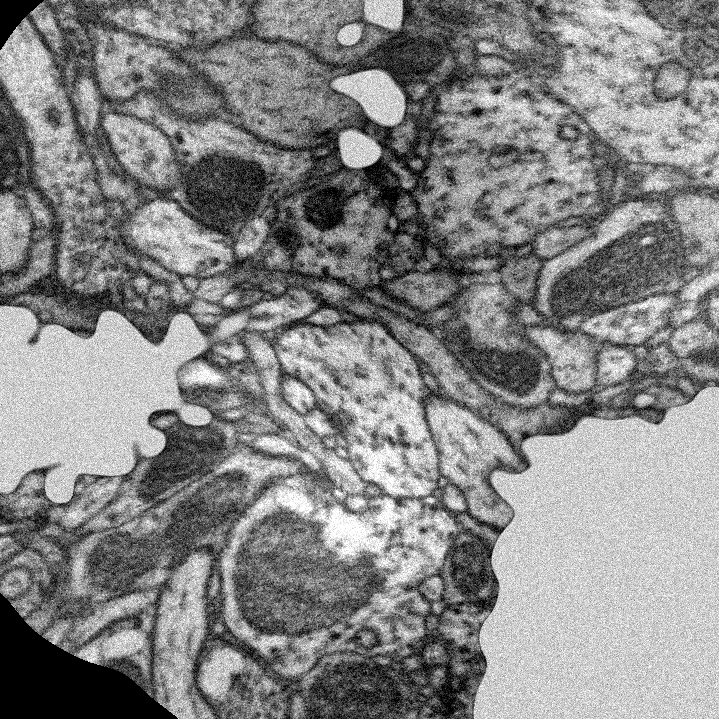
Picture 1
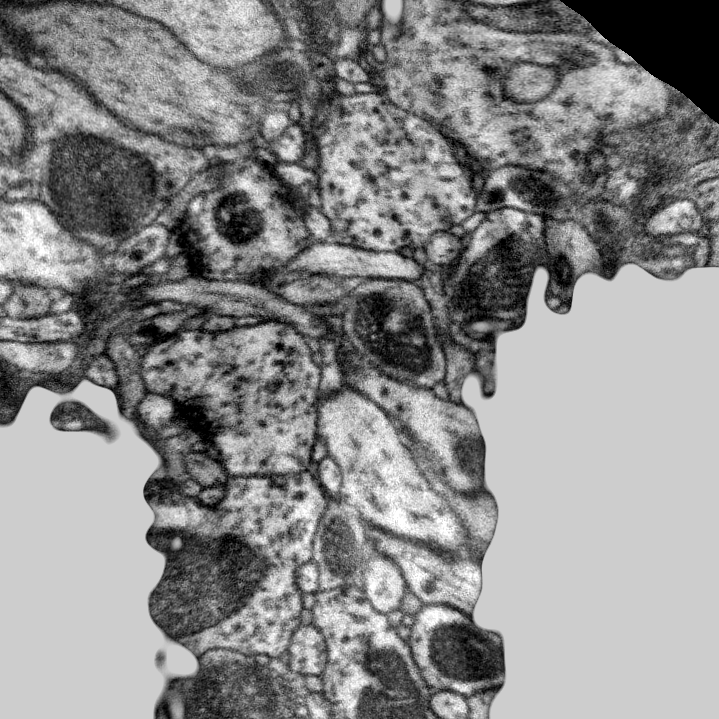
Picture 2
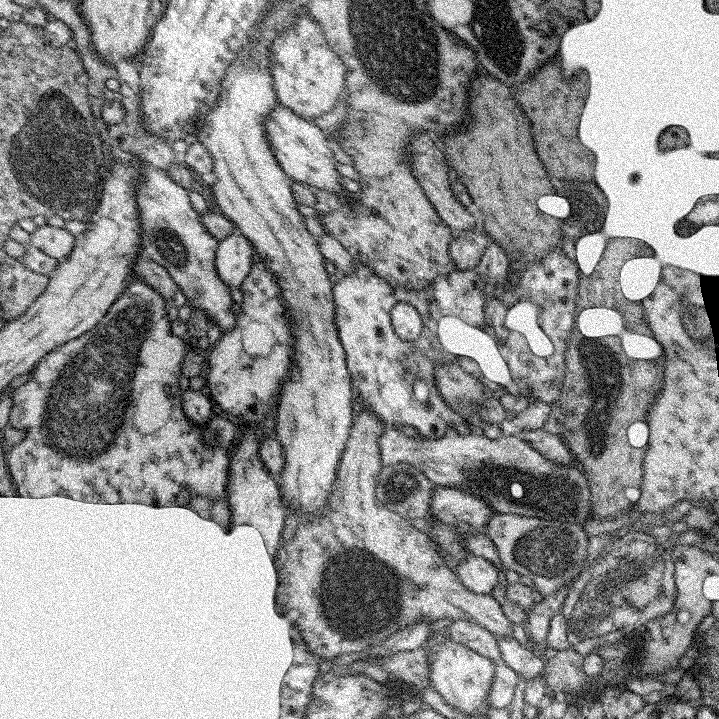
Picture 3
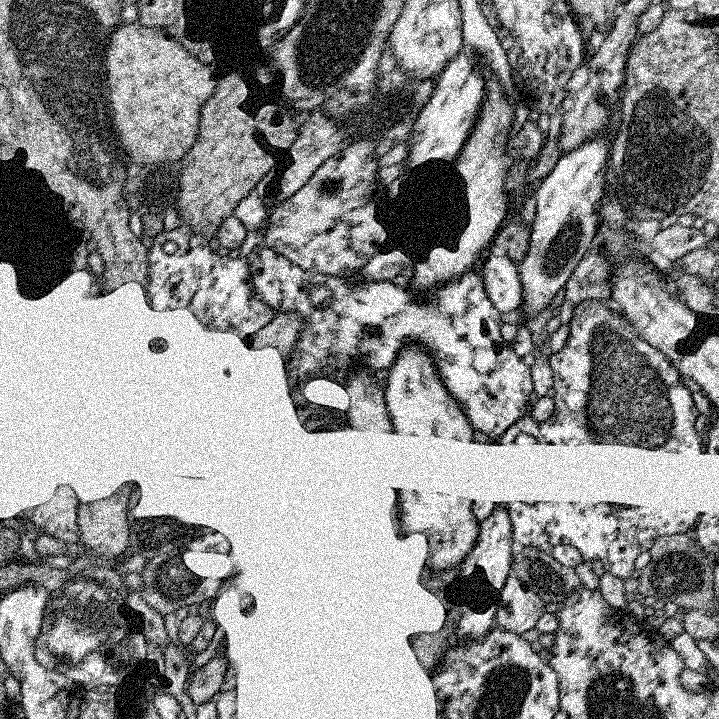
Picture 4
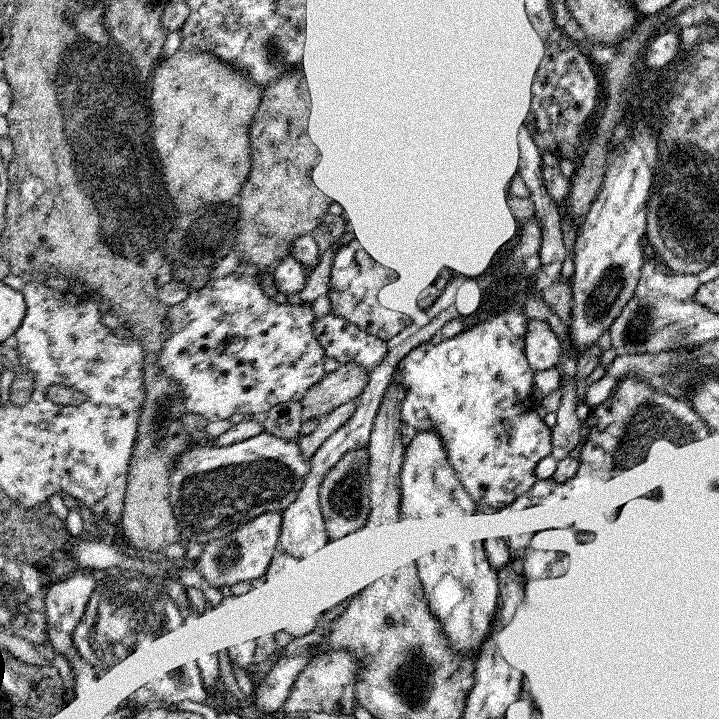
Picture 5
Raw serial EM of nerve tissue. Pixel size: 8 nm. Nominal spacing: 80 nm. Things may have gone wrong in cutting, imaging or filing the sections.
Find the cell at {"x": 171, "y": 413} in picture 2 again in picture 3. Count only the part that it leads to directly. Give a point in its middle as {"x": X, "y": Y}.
{"x": 233, "y": 253}

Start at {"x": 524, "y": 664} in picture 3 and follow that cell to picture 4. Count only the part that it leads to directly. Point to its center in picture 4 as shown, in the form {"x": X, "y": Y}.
{"x": 203, "y": 685}

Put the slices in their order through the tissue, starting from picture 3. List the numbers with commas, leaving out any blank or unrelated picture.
3, 4, 5, 1, 2

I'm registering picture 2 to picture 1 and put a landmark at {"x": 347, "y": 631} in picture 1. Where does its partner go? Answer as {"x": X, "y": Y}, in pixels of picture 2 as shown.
{"x": 227, "y": 629}

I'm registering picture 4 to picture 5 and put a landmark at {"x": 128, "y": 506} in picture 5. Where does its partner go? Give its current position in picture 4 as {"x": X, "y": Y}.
{"x": 82, "y": 519}

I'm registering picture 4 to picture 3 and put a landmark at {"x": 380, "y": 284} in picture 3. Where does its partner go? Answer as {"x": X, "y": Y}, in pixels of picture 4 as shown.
{"x": 347, "y": 271}

